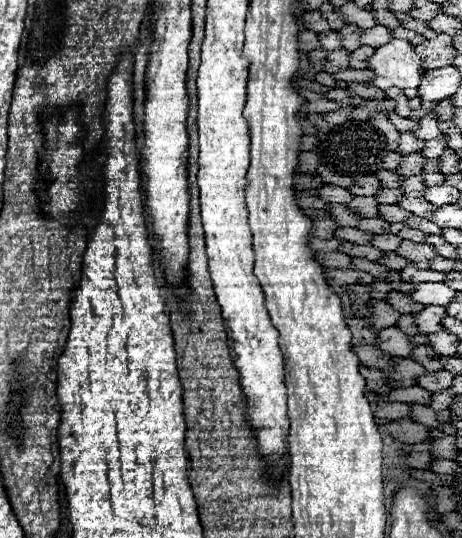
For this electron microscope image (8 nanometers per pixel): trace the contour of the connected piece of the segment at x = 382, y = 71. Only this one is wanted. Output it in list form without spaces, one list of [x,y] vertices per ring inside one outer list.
[[[389,40],[373,52],[367,60],[367,70],[375,72],[371,84],[385,90],[389,86],[417,88],[421,76],[425,74],[421,58],[413,52],[407,40]]]

